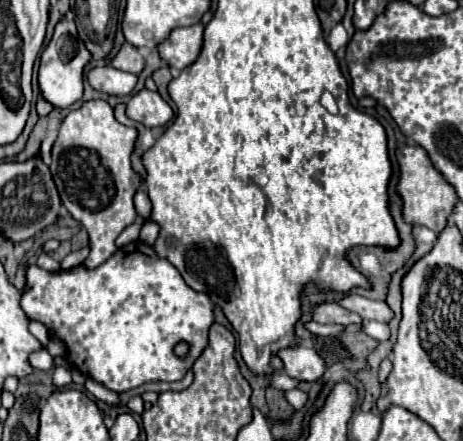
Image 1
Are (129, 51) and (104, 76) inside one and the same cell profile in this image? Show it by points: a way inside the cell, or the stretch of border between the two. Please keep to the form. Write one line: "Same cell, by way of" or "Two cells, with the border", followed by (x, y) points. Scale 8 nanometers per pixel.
Two cells, with the border (109, 62), (113, 67), (115, 67), (115, 69), (120, 69), (121, 71), (126, 71), (129, 73), (133, 73), (133, 75), (138, 75)

